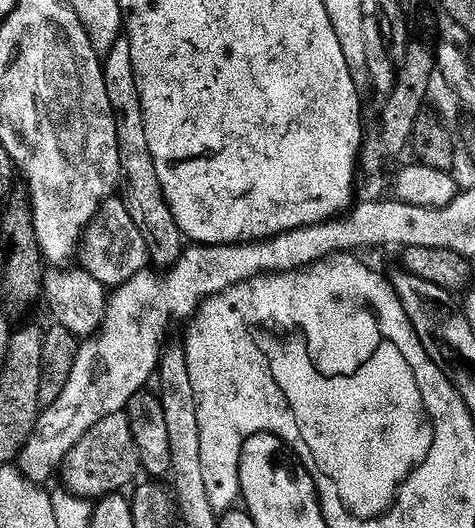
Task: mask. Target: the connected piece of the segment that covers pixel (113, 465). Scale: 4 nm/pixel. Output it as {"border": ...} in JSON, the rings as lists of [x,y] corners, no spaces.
{"border":[[[128,412],[109,415],[95,425],[77,444],[61,468],[68,490],[75,495],[100,499],[106,495],[118,494],[141,475],[138,447],[132,431],[131,417]]]}

